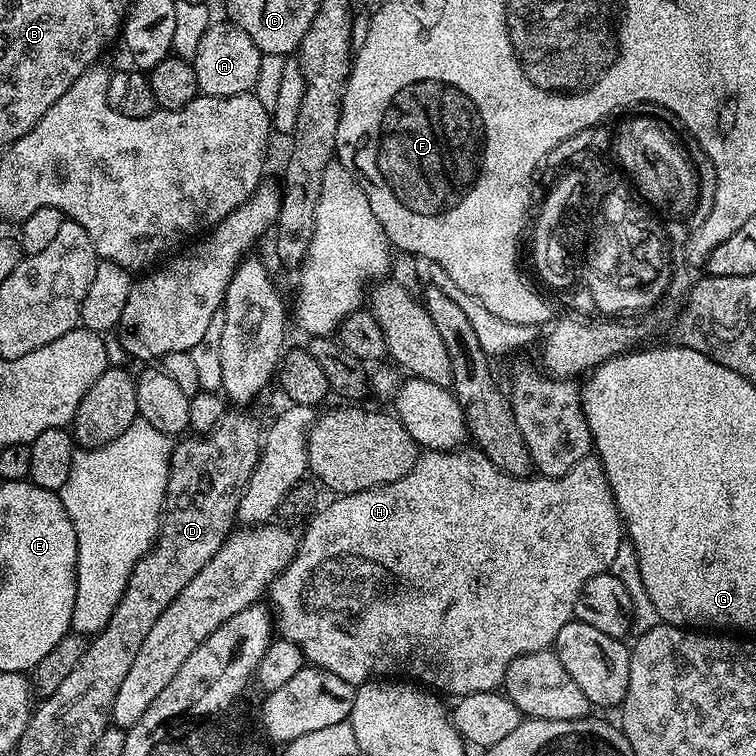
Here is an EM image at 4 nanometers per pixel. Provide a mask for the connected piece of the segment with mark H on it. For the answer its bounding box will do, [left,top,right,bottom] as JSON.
[270,450,622,697]

